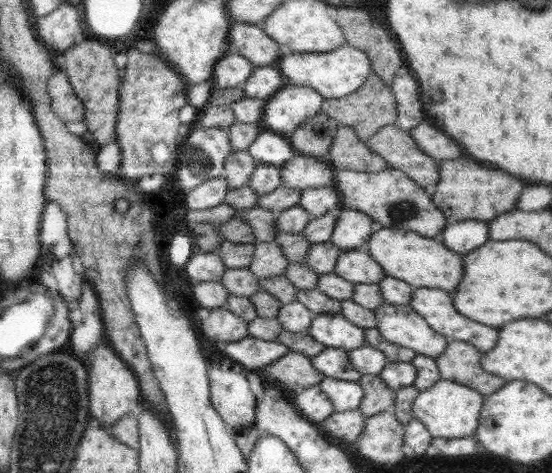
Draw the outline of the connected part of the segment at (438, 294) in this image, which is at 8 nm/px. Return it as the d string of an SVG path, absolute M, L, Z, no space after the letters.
M414 288L409 306L420 314L435 332L446 336L449 340L455 339L472 344L482 353L492 350L495 344L498 343L499 329L476 323L466 318L463 314L460 314L460 312L454 308L451 294L443 292L438 288Z

